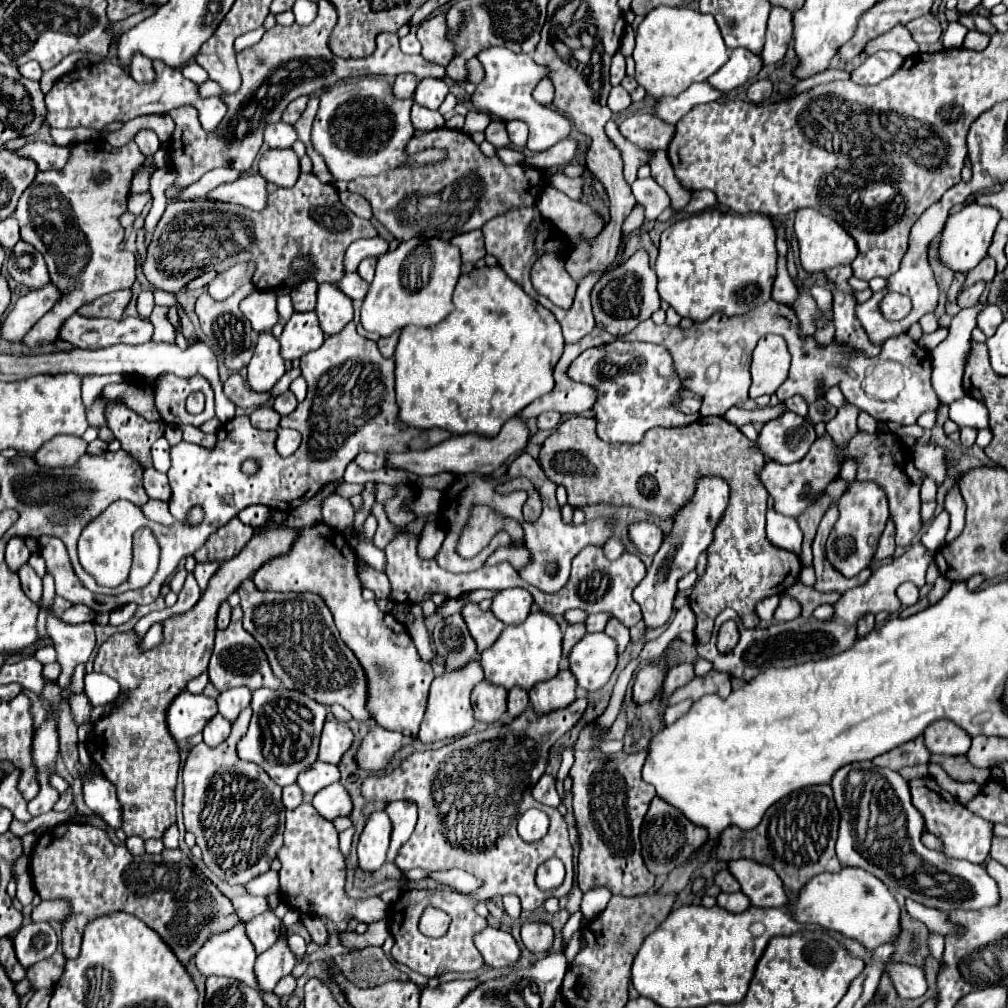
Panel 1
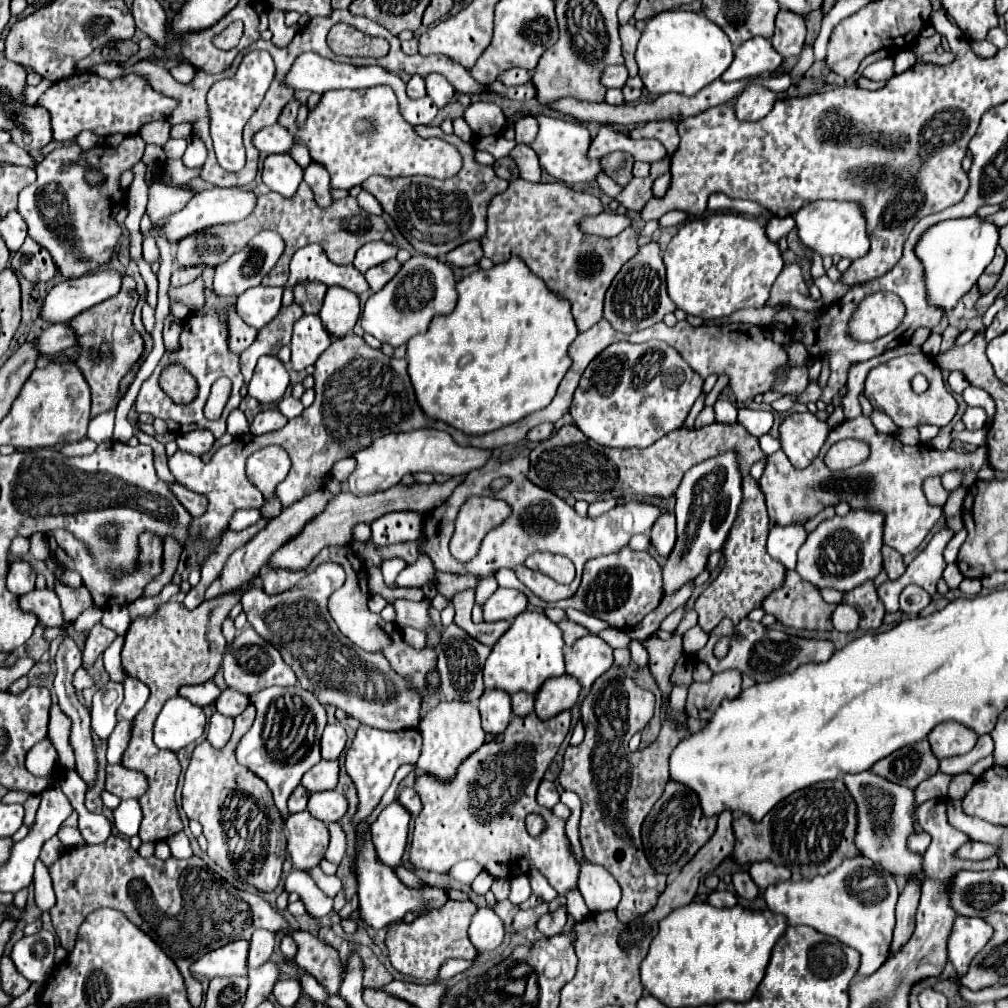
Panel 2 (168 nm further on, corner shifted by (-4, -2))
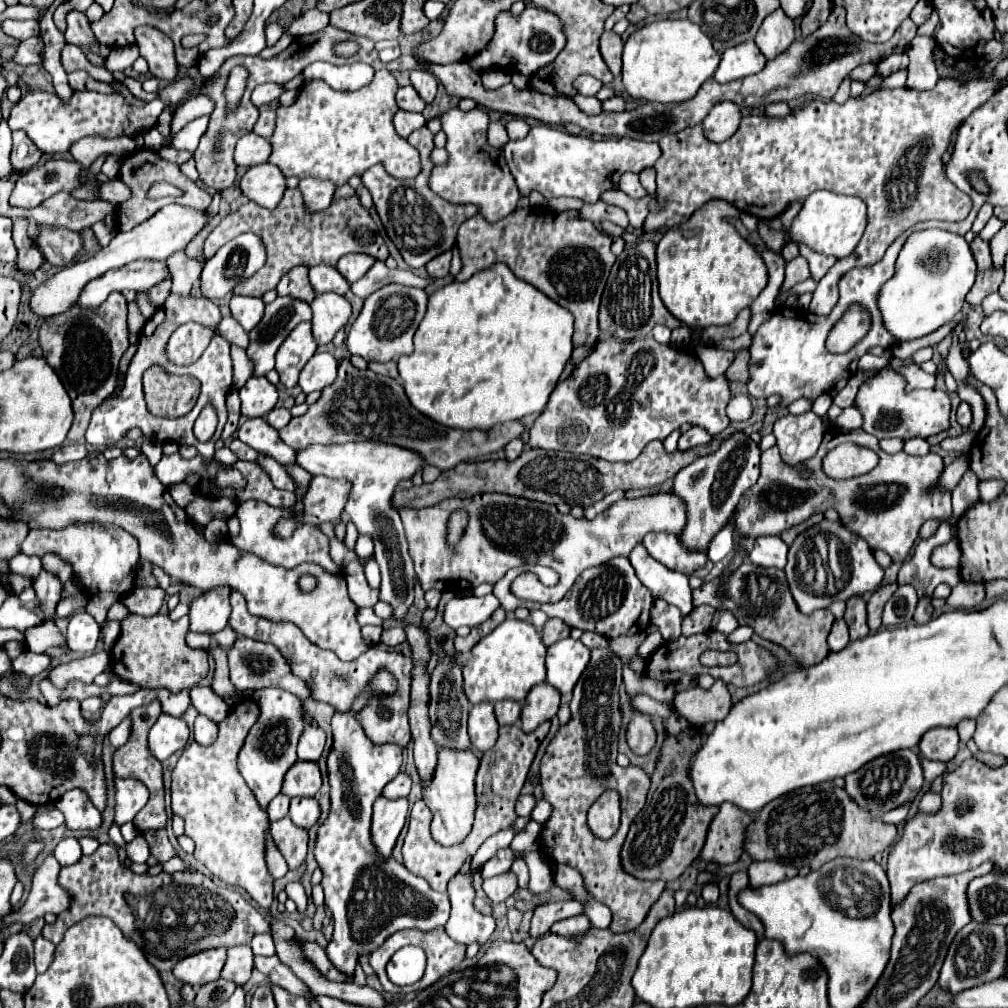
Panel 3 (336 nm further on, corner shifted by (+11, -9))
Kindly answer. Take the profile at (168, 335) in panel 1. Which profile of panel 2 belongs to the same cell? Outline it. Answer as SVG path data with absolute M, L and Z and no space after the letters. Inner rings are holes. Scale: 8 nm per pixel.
M197 278L191 284L185 284L181 288L171 288L169 296L171 296L171 302L181 300L190 310L198 311L205 305L205 284L201 278Z

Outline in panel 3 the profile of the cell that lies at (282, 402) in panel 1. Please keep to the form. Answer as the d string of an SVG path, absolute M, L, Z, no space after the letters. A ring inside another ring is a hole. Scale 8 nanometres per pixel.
M274 407L274 409L268 413L268 417L266 417L266 421L268 421L274 429L286 427L290 419L292 419L290 411L288 411L288 409L278 409L278 407Z

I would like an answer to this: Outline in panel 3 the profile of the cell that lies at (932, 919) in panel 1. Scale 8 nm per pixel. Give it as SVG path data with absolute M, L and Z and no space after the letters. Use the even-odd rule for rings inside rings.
M968 923L966 927L962 927L954 941L950 943L950 949L946 953L942 971L940 971L940 987L952 995L968 989L968 987L976 987L980 983L986 981L994 981L998 977L1004 975L1004 959L1006 959L1006 951L1004 951L1004 927L1002 925L992 925L992 923Z

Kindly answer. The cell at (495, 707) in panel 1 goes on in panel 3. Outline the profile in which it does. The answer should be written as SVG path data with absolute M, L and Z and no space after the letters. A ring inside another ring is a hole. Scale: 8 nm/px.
M478 703L468 717L468 735L478 751L488 751L498 739L498 721L492 703Z

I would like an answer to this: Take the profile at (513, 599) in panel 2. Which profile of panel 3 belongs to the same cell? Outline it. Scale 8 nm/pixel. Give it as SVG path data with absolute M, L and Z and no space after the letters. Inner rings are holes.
M492 593L484 597L476 597L476 595L454 597L444 607L444 623L452 629L458 629L462 625L478 627L484 621L488 621L498 607L500 601Z

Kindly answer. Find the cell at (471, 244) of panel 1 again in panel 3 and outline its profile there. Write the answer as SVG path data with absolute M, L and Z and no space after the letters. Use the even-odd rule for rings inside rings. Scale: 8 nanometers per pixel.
M446 251L444 255L438 255L436 259L432 259L426 265L426 271L430 277L446 277L450 273L450 259L452 259L452 251Z

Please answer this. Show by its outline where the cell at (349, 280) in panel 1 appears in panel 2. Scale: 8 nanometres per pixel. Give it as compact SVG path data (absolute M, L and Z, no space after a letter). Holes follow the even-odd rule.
M309 244L297 250L291 260L291 276L287 286L293 288L297 282L305 280L317 280L327 286L343 286L355 294L363 294L365 290L369 290L365 276L355 270L353 264L333 264L323 248L319 248L319 244Z

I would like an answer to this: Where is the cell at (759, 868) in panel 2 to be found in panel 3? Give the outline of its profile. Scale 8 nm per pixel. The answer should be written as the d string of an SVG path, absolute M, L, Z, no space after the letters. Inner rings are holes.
M754 861L748 867L750 887L762 887L762 885L780 883L780 881L790 879L794 875L796 875L794 867L788 867L788 865L776 863L776 861Z

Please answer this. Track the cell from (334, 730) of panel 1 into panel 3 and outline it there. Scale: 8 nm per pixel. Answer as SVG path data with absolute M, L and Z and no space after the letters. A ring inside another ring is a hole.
M306 725L304 735L298 743L298 759L300 761L318 761L326 745L326 733L320 727Z

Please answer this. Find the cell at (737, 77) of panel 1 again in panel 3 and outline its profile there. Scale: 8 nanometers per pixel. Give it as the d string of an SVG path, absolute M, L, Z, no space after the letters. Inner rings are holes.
M754 41L740 43L722 53L722 61L720 61L720 67L716 69L714 79L718 83L728 83L734 79L754 75L754 73L762 71L764 65L766 65L766 59Z

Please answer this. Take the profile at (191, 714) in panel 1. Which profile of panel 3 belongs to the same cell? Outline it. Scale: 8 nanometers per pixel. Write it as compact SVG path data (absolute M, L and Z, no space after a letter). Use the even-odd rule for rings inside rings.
M160 713L158 721L152 725L152 729L148 733L150 753L158 761L168 759L172 753L186 747L188 733L190 733L190 729L188 729L184 719L172 717L168 713Z

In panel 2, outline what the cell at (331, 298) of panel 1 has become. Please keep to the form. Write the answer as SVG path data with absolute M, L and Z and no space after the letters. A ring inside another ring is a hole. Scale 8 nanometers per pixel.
M333 286L325 294L323 308L319 312L325 330L331 336L347 336L353 332L353 326L359 318L359 298L351 290Z

